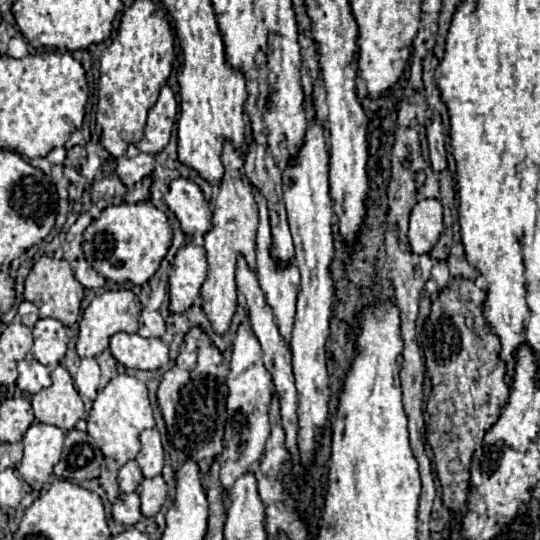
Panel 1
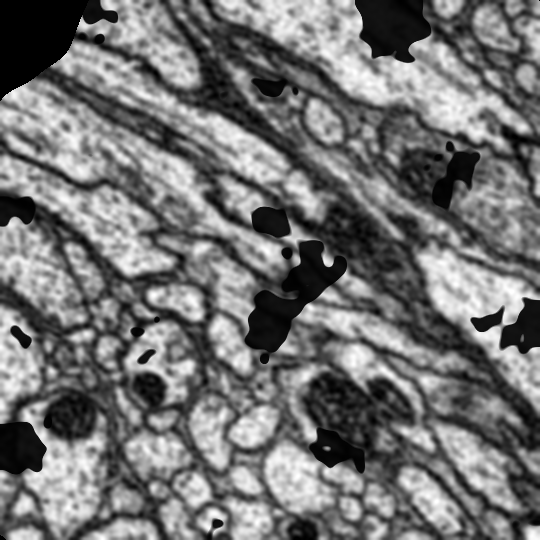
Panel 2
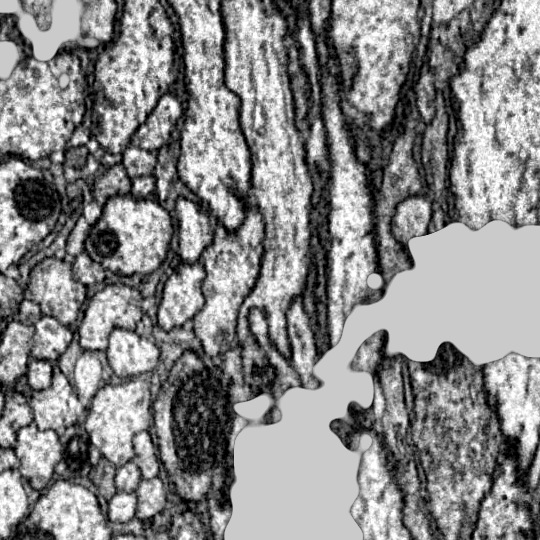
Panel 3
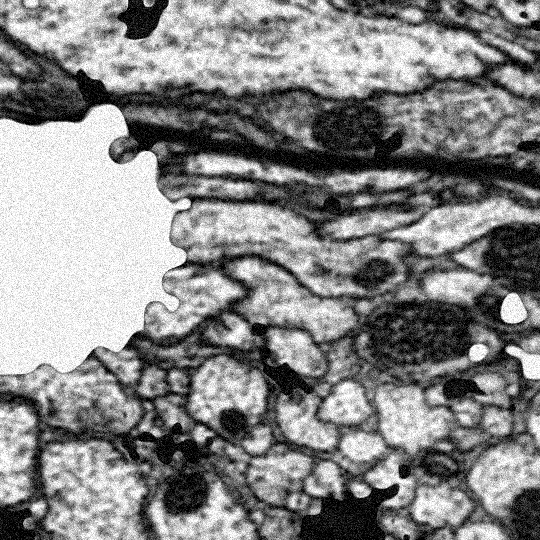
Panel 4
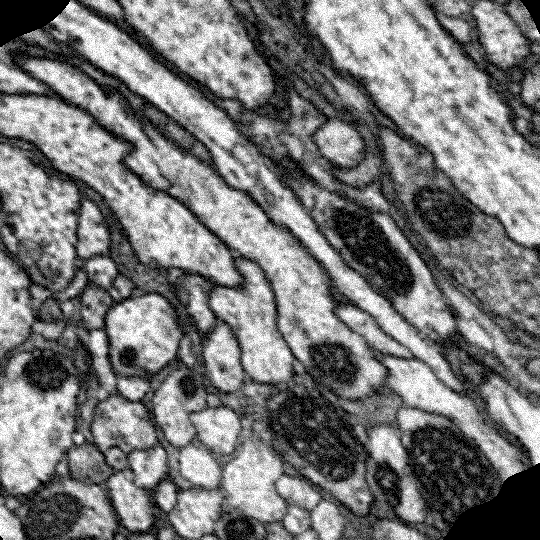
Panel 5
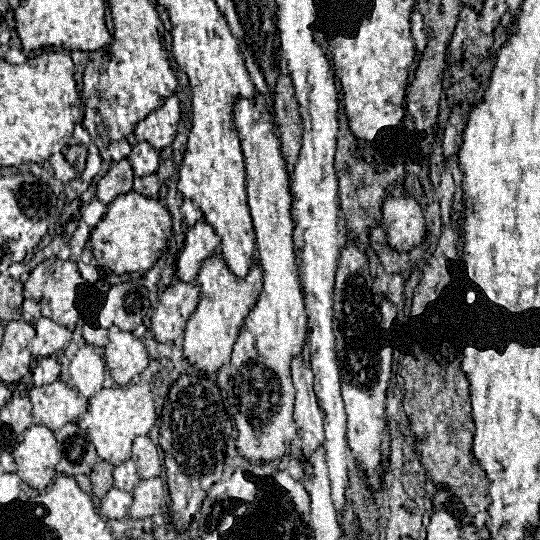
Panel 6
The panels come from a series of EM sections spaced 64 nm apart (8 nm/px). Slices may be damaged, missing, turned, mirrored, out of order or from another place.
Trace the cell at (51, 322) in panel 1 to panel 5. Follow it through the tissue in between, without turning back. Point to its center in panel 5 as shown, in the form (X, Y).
(150, 466)

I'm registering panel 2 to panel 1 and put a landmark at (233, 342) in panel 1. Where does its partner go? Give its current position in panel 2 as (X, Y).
(305, 343)

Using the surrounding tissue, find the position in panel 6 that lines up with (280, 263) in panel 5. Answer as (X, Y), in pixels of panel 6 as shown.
(282, 271)

